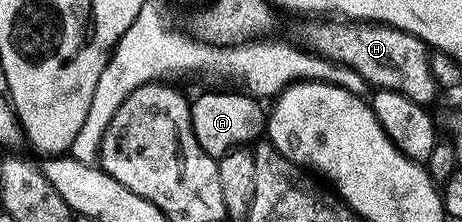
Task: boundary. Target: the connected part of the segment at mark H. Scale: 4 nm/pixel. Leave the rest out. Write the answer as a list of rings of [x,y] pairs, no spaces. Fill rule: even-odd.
[[[315,19],[312,25],[303,29],[302,44],[308,50],[338,65],[349,67],[365,79],[368,86],[375,89],[388,89],[413,99],[413,103],[424,107],[437,94],[433,71],[429,71],[431,53],[429,46],[420,37],[409,35],[391,25],[380,25],[370,21],[350,19]]]

